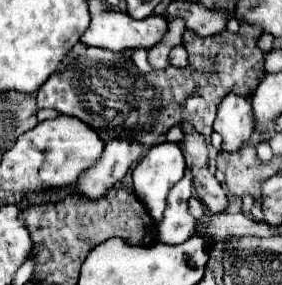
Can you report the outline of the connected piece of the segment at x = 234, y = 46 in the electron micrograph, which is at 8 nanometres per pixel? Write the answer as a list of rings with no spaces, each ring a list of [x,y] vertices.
[[[241,22],[239,32],[231,34],[227,30],[199,38],[193,32],[183,34],[183,46],[189,48],[189,66],[187,68],[165,68],[165,70],[153,70],[149,74],[141,74],[137,66],[131,60],[125,60],[121,54],[107,52],[103,48],[87,48],[81,52],[79,60],[75,62],[75,68],[67,68],[67,72],[51,74],[49,80],[39,88],[37,92],[37,106],[39,108],[55,108],[61,114],[77,116],[85,124],[89,124],[93,130],[101,134],[101,138],[127,138],[127,140],[139,140],[147,148],[161,144],[165,140],[167,130],[173,124],[179,124],[183,120],[191,122],[197,132],[203,136],[211,136],[213,132],[213,120],[217,114],[219,102],[229,94],[237,94],[243,98],[249,98],[251,92],[255,92],[259,80],[265,76],[263,72],[263,52],[257,48],[257,38],[261,36],[261,28],[249,26]]]

